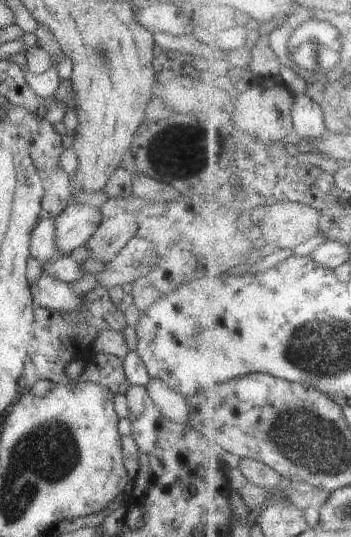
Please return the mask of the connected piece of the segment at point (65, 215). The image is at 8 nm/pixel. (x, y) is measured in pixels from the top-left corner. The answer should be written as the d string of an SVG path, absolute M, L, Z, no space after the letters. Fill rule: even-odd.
M70 203L54 219L55 248L63 255L84 245L101 220L100 208L82 203Z

